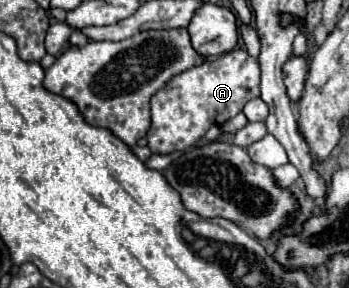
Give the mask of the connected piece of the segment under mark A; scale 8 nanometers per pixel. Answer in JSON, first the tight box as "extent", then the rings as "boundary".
{"extent":[147,48,259,154],"boundary":[[[235,48],[219,58],[205,60],[203,64],[175,74],[151,98],[151,128],[147,132],[149,150],[153,154],[185,152],[215,124],[225,124],[237,116],[243,106],[259,96],[259,62],[247,50]]]}

